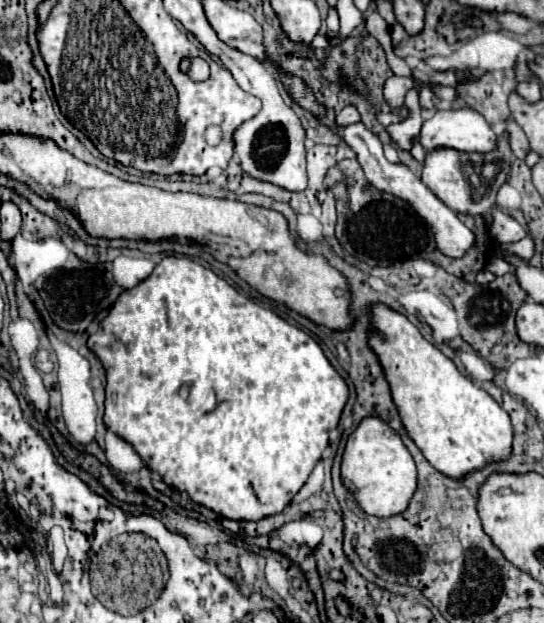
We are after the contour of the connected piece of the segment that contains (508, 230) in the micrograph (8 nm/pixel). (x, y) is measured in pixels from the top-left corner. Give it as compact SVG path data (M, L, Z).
M497 207L493 213L493 225L489 227L489 233L497 243L517 243L523 237L527 237L527 231L511 215L503 213Z

